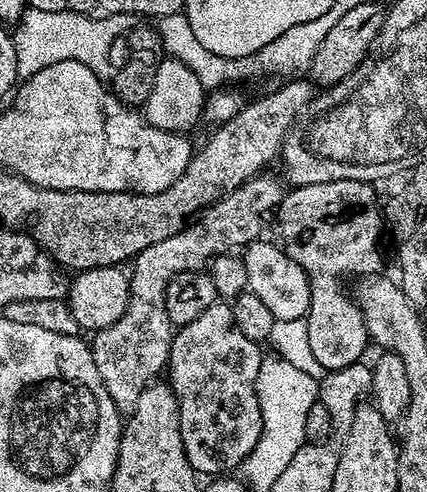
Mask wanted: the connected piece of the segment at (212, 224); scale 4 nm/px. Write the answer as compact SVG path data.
M259 173L244 185L237 187L232 193L225 195L220 201L216 201L210 207L205 207L197 216L196 221L183 227L180 233L172 237L164 237L164 241L156 241L156 245L148 245L137 257L132 260L134 272L129 272L130 296L127 308L118 321L112 325L93 332L90 352L96 361L96 369L100 369L100 381L104 381L104 389L108 389L108 397L116 405L116 409L128 413L136 409L136 401L140 401L140 393L152 382L159 378L158 375L167 370L170 361L170 342L174 340L175 328L168 317L166 308L166 290L176 277L185 271L201 271L217 255L237 252L245 249L248 244L255 242L258 235L266 227L266 222L271 222L272 216L282 204L284 183L281 178L273 179L268 173Z

